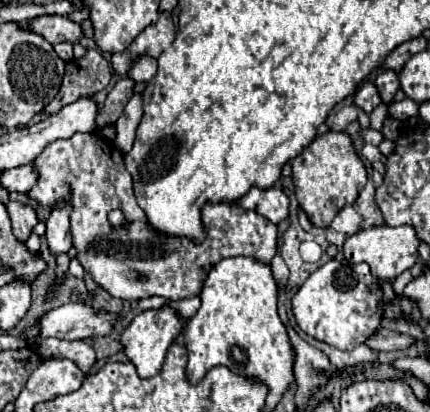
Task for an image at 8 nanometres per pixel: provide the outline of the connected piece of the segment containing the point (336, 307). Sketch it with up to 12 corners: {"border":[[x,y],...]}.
{"border":[[329,260],[293,296],[297,326],[339,350],[381,322],[367,264]]}

